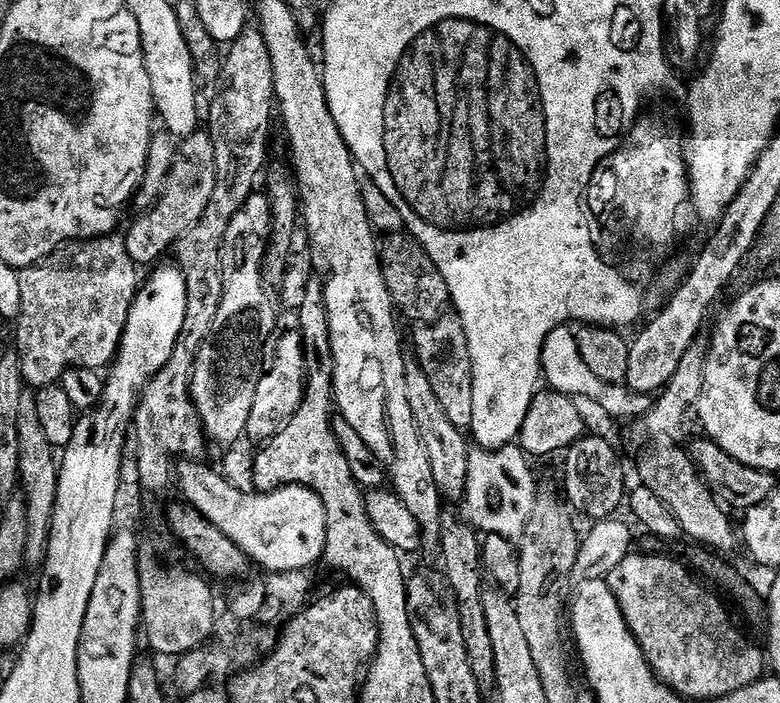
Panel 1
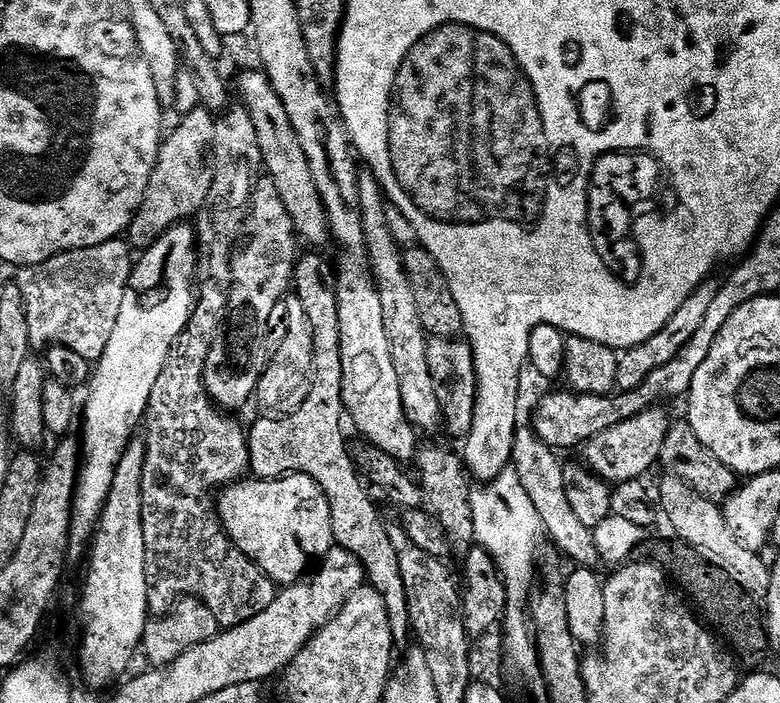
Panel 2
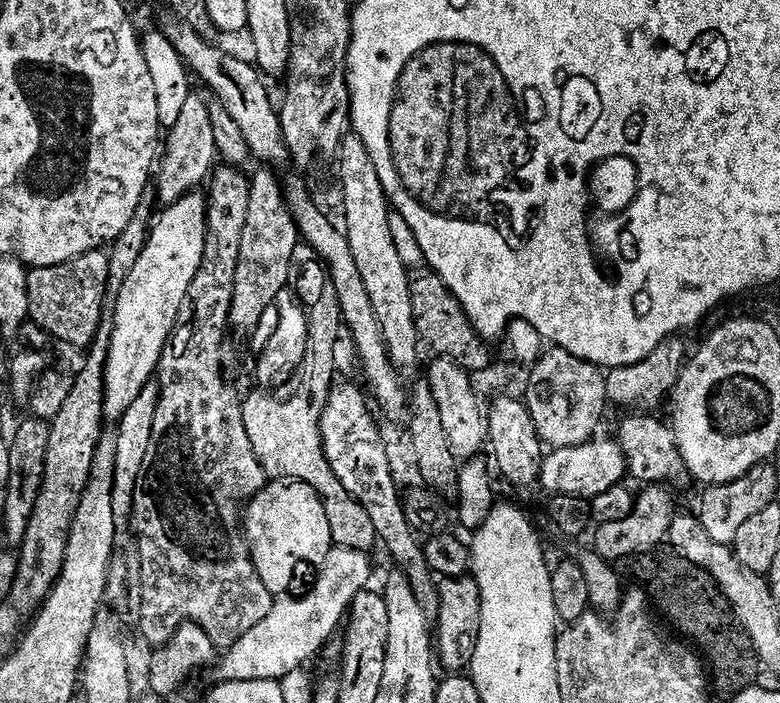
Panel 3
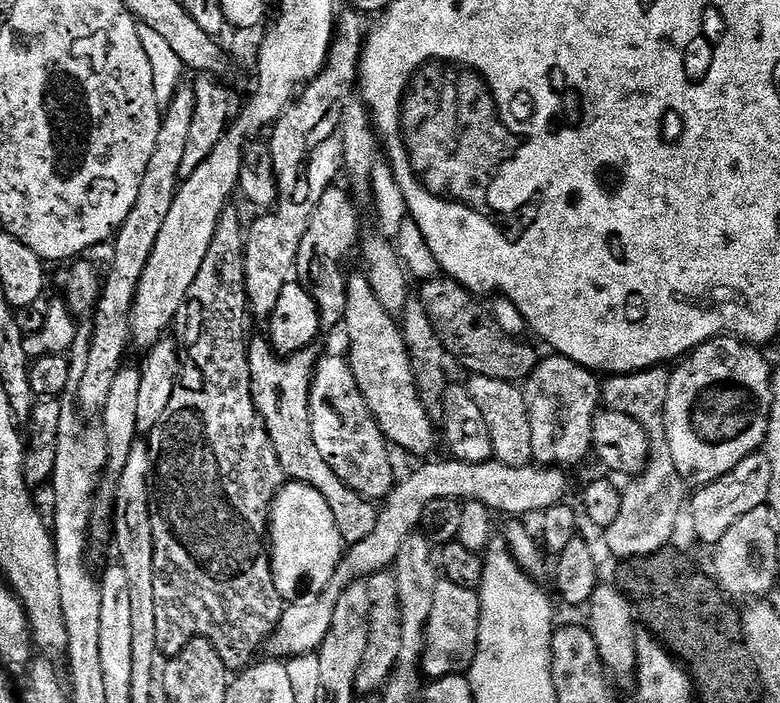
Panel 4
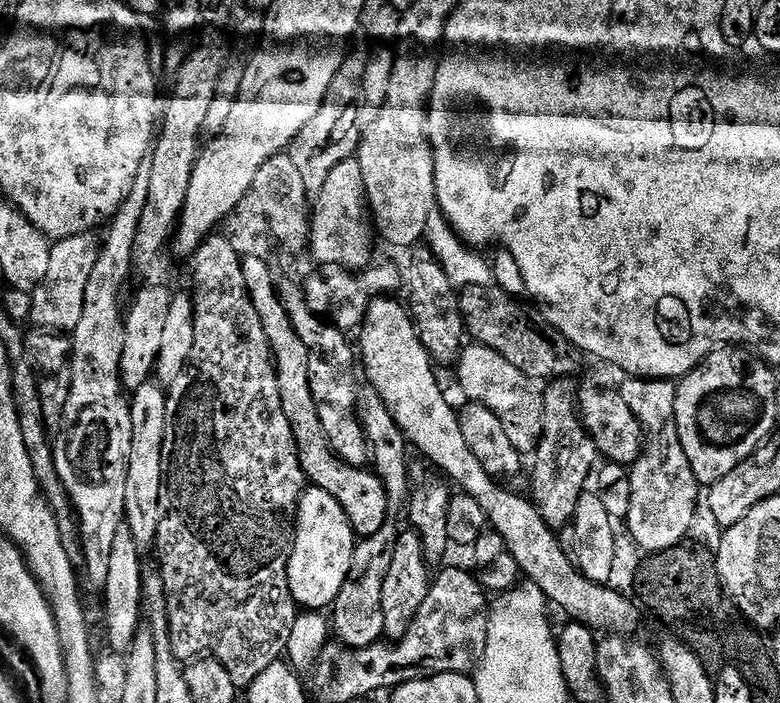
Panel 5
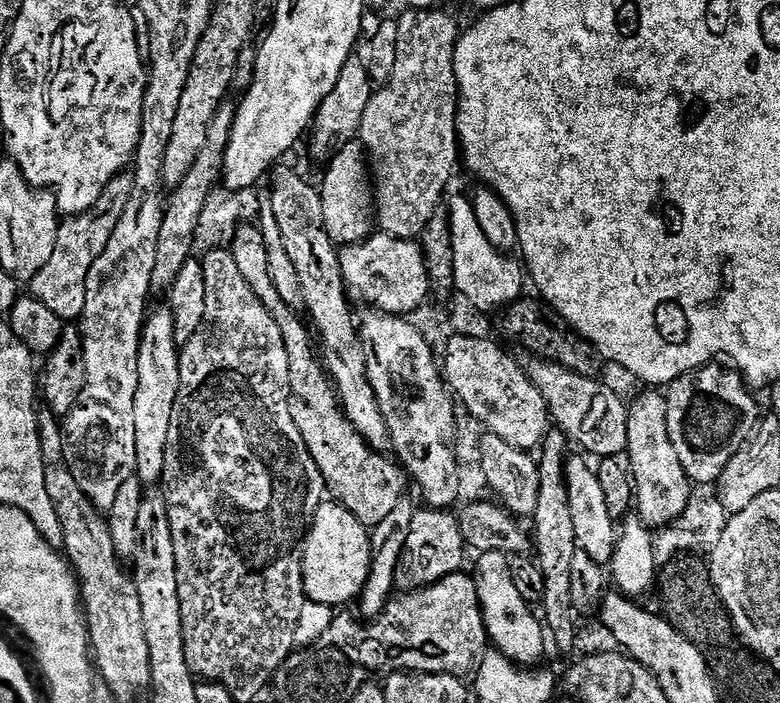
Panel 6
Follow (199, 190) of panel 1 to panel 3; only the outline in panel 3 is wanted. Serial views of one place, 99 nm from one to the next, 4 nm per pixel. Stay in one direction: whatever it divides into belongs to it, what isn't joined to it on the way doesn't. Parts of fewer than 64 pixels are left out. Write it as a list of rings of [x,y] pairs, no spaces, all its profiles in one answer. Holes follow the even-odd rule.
[[[191,94],[183,105],[182,114],[172,128],[167,129],[168,145],[163,145],[162,159],[158,164],[158,188],[161,205],[178,202],[184,196],[197,191],[200,183],[211,177],[218,164],[218,153],[214,142],[214,126],[210,122],[209,101],[198,94]],[[164,160],[164,161],[163,161]],[[217,160],[217,161],[216,161]],[[160,168],[160,172],[159,172]]]

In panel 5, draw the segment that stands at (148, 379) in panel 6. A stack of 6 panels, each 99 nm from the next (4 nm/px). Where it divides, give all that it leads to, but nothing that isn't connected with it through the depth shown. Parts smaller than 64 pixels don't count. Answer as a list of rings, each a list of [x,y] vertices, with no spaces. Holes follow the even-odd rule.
[[[149,382],[140,387],[131,399],[132,445],[130,446],[130,470],[126,478],[126,527],[141,549],[151,549],[156,543],[160,521],[160,498],[164,490],[162,470],[162,446],[166,438],[166,406],[168,397],[159,383]]]

